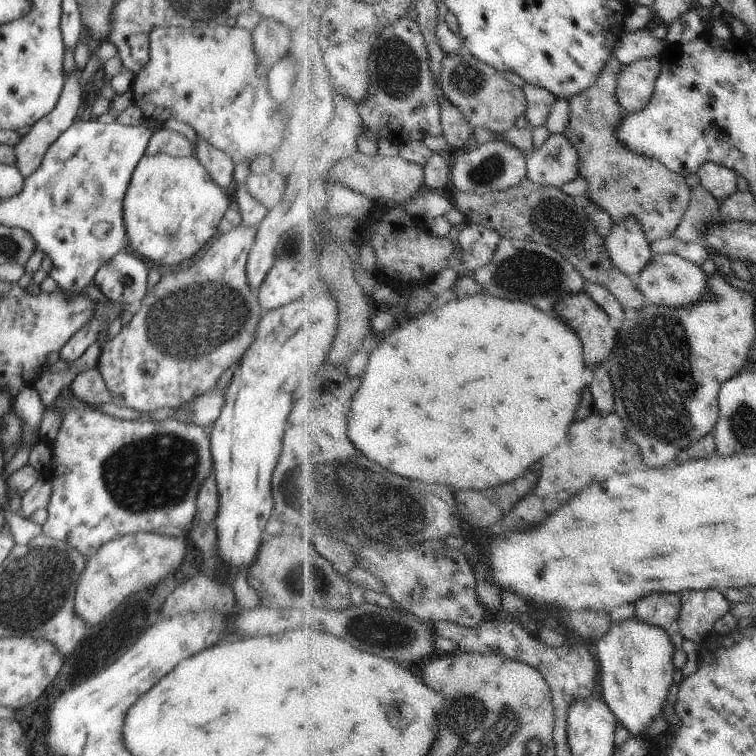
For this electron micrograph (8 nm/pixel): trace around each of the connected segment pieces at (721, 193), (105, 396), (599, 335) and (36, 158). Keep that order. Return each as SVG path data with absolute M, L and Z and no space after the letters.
M708 162L699 170L699 177L702 184L723 203L738 192L740 174L726 165Z
M97 367L78 374L69 388L77 398L86 401L87 404L100 406L112 403L112 394Z
M588 291L580 294L568 294L557 304L556 312L562 315L567 322L581 335L586 348L586 362L589 363L590 373L598 366L608 363L614 349L617 348L618 338L621 337L619 330L610 324L610 314L592 298Z
M74 67L72 74L68 78L65 78L64 88L56 103L56 108L50 114L43 116L36 124L33 124L30 132L22 135L22 140L14 147L14 150L16 150L16 160L18 160L15 165L24 178L30 178L30 174L38 170L38 166L42 166L42 159L46 156L50 145L54 144L54 141L58 140L74 124L74 117L82 102L83 90L82 86L80 86L81 74L82 71L80 71L80 68Z

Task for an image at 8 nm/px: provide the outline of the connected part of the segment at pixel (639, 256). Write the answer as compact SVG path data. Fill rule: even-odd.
M626 218L624 222L615 224L607 242L614 264L639 281L654 258L646 226L642 226L638 218Z

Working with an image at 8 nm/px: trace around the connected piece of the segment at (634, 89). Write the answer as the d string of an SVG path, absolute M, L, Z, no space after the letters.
M652 57L625 68L618 82L618 96L626 113L646 110L656 92L662 65L660 58Z

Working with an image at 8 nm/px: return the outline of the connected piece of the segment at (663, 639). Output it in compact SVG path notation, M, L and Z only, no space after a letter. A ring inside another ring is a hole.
M634 617L616 622L612 632L597 644L603 696L632 737L644 739L650 726L669 709L666 700L678 678L674 664L677 648L670 638L672 632Z

